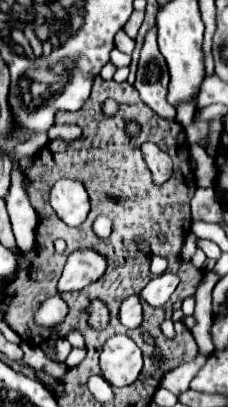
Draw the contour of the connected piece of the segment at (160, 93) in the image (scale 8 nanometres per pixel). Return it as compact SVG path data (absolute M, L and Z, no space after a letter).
M156 26L148 30L144 36L144 46L140 50L140 62L138 62L138 74L134 88L138 90L140 98L162 118L174 120L176 110L166 102L166 90L168 90L168 66L162 58L158 44L156 44Z

